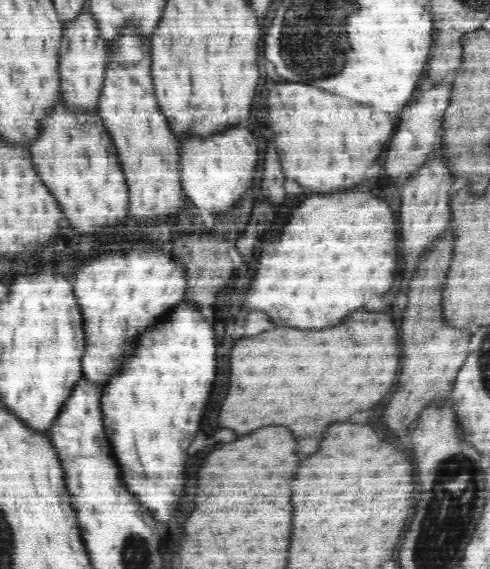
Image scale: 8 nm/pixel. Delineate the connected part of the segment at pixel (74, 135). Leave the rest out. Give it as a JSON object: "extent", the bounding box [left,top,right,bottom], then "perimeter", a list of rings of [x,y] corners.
{"extent":[29,99,129,233],"perimeter":[[[61,99],[59,111],[51,115],[51,123],[47,123],[47,131],[43,131],[43,139],[29,149],[33,155],[32,165],[35,163],[41,181],[49,187],[55,201],[59,201],[59,209],[67,215],[75,230],[89,233],[107,225],[117,225],[123,221],[123,215],[129,213],[126,179],[115,146],[98,115],[72,115]]]}

